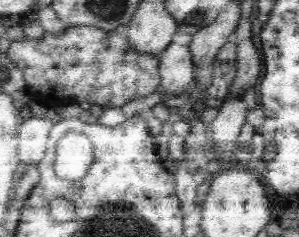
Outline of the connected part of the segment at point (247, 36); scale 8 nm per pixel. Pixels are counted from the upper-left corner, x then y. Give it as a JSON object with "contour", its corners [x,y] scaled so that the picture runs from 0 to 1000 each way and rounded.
{"contour":[[[813,76],[796,97],[793,122],[773,143],[763,173],[793,190],[793,236],[786,257],[786,300],[793,329],[773,354],[759,414],[799,414],[819,405],[829,380],[853,363],[853,342],[873,304],[873,236],[866,211],[846,177],[846,135],[839,84]]]}

